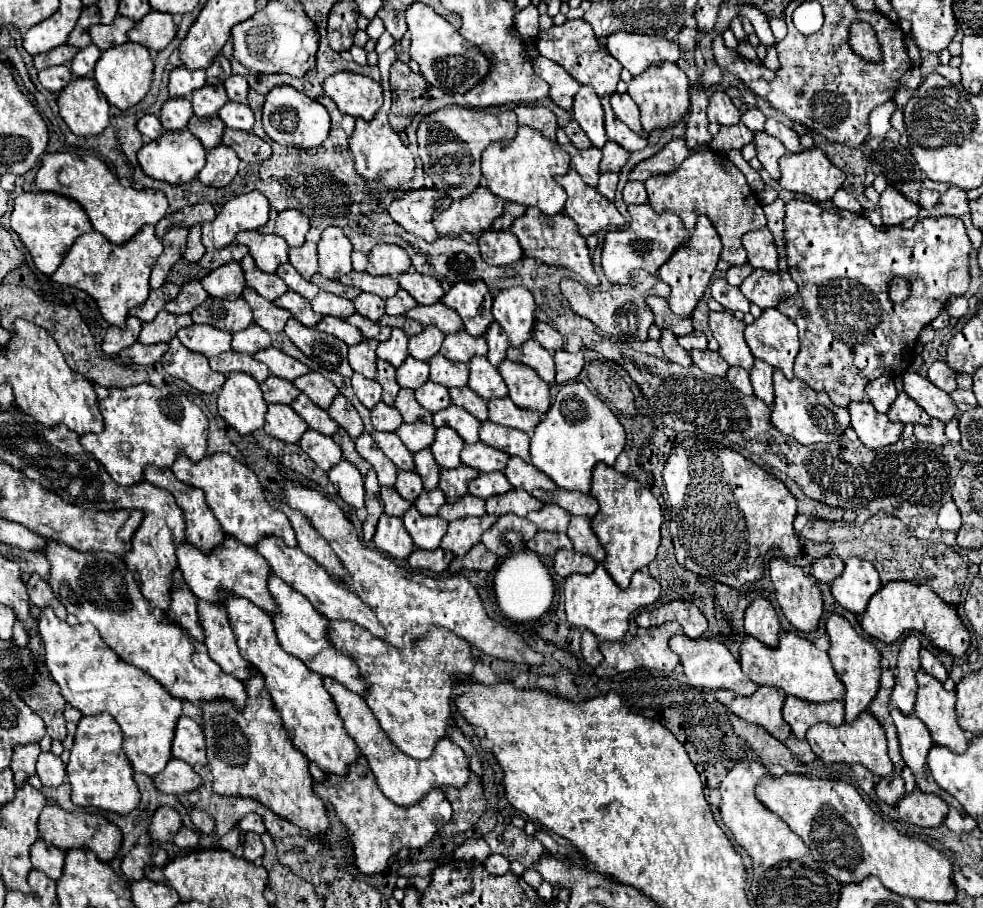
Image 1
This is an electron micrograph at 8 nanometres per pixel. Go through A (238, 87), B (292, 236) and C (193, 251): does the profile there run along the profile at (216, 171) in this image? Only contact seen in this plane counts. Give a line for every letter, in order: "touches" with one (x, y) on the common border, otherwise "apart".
A: apart
B: apart
C: apart

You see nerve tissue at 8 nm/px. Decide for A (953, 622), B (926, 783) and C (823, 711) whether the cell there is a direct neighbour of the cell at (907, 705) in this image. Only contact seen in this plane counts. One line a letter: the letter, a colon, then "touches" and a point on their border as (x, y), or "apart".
A: touches (906, 635)
B: touches (900, 710)
C: apart

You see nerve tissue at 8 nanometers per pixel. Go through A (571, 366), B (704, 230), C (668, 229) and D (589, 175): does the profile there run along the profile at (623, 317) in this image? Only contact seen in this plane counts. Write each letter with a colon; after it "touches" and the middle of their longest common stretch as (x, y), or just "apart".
A: apart
B: touches (666, 283)
C: touches (632, 276)
D: apart

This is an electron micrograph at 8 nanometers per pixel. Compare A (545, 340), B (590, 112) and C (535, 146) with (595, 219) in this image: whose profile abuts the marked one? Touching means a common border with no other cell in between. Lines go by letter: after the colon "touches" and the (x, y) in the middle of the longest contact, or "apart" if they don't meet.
A: apart
B: apart
C: touches (562, 186)

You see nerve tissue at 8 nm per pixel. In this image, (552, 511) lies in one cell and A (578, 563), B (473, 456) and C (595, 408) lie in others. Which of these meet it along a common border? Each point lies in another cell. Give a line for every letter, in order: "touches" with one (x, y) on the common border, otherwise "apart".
A: apart
B: apart
C: apart

